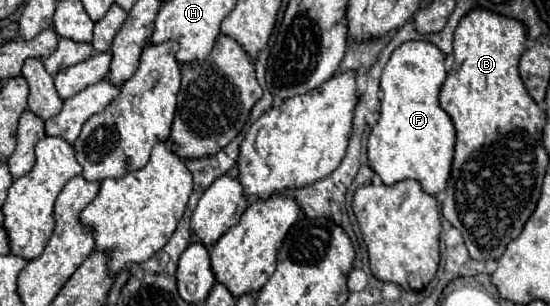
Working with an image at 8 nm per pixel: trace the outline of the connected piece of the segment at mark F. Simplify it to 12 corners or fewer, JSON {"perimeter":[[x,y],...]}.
{"perimeter":[[407,41],[383,69],[367,141],[383,185],[445,191],[455,129],[445,55]]}

